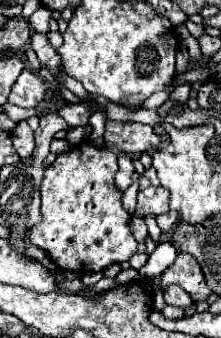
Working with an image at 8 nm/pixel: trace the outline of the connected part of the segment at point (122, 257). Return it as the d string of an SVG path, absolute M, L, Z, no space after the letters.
M108 121L104 147L82 141L68 153L56 157L40 185L42 221L28 231L28 239L44 249L60 271L96 273L112 263L128 261L136 253L136 239L130 231L130 213L122 207L122 193L114 185L118 171L118 155L144 153L148 147L158 147L160 137L150 125Z

